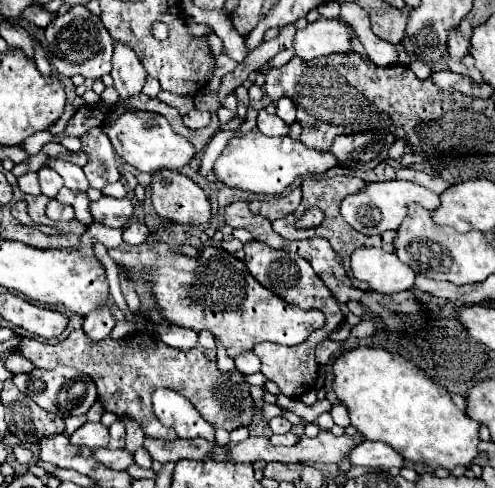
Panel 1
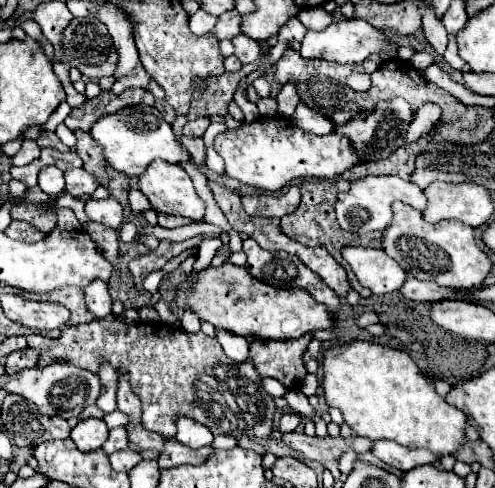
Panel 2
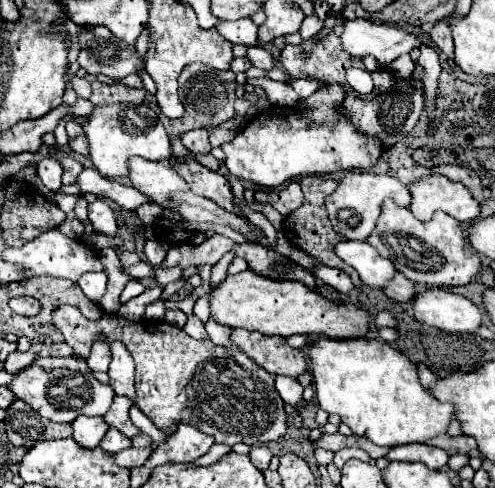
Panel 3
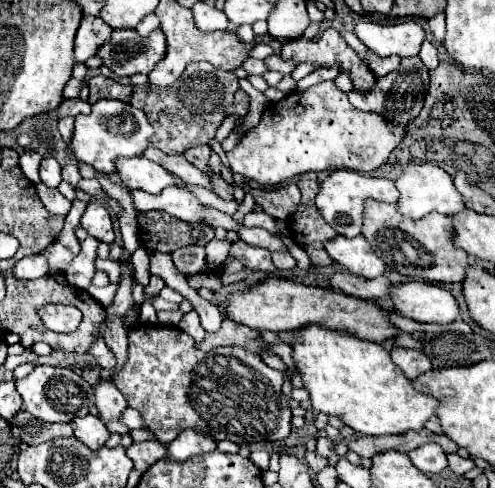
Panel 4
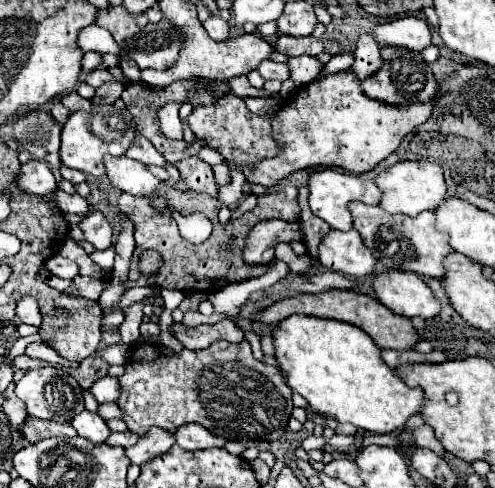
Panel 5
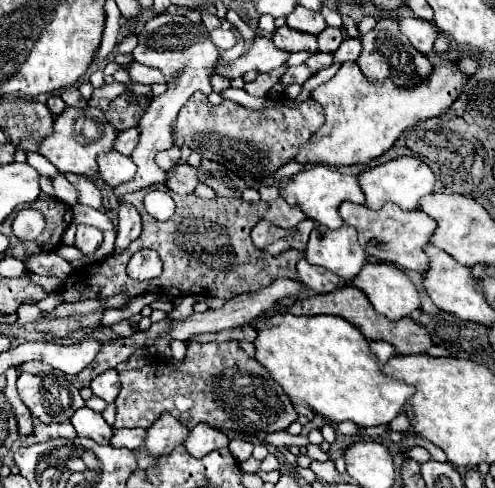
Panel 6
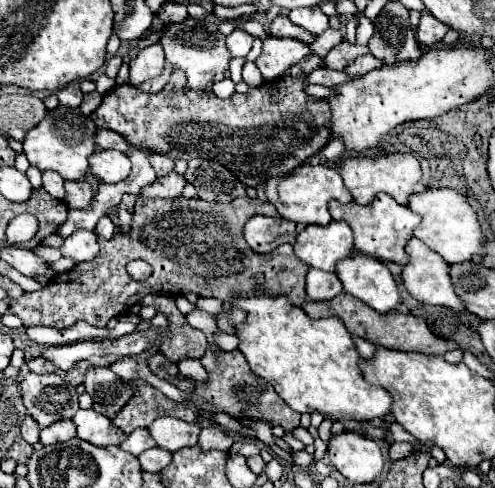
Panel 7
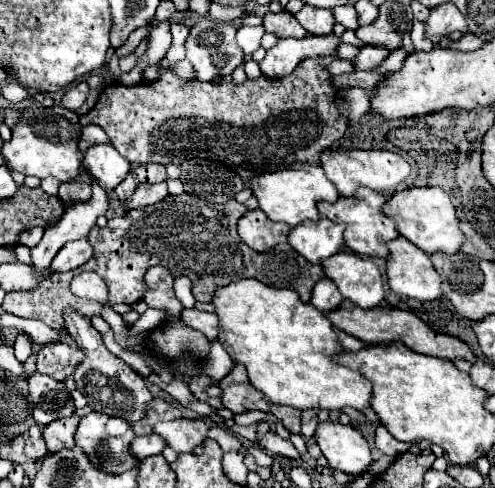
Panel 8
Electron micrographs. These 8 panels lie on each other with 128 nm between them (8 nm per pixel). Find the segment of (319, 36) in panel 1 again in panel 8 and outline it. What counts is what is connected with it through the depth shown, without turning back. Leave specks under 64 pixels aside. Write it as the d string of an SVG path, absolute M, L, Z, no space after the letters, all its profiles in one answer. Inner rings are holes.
M446 2L446 4L440 4L438 8L430 10L430 18L426 22L426 36L432 42L438 42L442 36L452 34L454 30L458 30L462 34L468 32L466 30L466 20L454 4Z

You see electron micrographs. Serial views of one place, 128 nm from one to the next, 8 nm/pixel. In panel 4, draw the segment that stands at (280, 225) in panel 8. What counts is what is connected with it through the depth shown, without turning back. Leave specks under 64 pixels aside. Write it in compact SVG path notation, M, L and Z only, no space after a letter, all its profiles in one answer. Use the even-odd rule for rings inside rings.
M242 240L234 242L230 248L230 256L240 260L246 268L252 270L260 270L260 272L274 272L274 264L270 260L270 252L266 248L258 248L258 246L250 246Z

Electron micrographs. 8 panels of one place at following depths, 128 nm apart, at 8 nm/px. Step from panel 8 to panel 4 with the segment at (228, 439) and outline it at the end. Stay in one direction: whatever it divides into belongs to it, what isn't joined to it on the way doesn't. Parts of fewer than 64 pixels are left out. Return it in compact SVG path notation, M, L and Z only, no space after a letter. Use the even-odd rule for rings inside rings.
M184 430L184 432L178 434L178 438L174 442L168 444L168 456L184 462L192 456L212 452L214 448L216 448L216 442L210 436L198 434L194 430Z

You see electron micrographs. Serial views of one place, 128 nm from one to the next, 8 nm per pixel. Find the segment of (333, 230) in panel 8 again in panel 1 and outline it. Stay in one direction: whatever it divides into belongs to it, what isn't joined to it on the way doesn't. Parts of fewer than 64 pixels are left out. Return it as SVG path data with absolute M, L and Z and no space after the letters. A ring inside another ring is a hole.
M358 248L350 256L352 274L356 280L368 282L370 290L380 294L394 294L412 288L416 274L408 264L400 262L396 254L380 248Z

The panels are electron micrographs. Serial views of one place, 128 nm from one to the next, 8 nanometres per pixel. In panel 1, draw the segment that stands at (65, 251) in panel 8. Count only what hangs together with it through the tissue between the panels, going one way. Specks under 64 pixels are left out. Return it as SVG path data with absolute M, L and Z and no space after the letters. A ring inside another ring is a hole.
M102 196L98 202L90 202L90 214L96 222L102 222L110 228L122 228L126 226L128 218L132 218L134 206L128 198L110 198Z

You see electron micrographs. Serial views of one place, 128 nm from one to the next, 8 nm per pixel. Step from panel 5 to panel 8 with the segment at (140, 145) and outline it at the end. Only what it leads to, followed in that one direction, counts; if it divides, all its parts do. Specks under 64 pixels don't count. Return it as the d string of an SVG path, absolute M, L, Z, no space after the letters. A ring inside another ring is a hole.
M84 126L78 140L78 150L84 152L88 146L100 144L100 142L108 142L108 136L98 126Z

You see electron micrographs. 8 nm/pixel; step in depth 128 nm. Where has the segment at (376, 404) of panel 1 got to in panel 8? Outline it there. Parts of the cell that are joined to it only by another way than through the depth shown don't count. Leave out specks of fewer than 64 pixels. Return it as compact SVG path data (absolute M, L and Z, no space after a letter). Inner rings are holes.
M236 280L228 286L218 288L210 304L214 304L214 312L220 320L216 340L230 354L234 364L246 366L250 384L274 404L286 404L298 410L340 410L344 406L364 410L370 406L372 384L360 372L332 364L332 356L342 350L336 340L336 330L320 310L316 310L312 304L304 304L298 292L290 288L270 288L258 280Z

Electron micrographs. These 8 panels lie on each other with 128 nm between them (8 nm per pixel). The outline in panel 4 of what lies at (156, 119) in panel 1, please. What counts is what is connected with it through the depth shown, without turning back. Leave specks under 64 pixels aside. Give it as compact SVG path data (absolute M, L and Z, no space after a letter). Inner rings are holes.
M100 100L92 106L92 112L88 116L84 114L76 116L74 134L68 148L76 160L90 164L96 172L112 174L114 158L140 156L144 148L150 146L150 136L152 136L152 126L148 124L142 110L118 100Z

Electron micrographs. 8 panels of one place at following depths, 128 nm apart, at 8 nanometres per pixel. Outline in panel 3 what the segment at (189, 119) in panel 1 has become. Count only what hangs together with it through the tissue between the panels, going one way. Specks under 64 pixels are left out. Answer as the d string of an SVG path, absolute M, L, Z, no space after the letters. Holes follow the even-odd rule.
M204 128L200 130L192 130L192 132L186 132L182 136L182 144L186 146L188 154L196 156L196 154L210 154L210 142L208 142L208 132Z

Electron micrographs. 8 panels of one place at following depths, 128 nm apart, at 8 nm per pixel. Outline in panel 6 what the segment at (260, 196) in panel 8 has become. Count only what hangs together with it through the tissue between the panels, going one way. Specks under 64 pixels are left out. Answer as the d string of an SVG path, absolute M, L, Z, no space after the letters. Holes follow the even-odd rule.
M316 164L316 166L310 166L306 170L294 174L290 178L290 182L280 190L280 196L290 206L302 208L302 212L306 214L306 218L316 220L318 224L324 224L324 226L328 226L332 230L340 228L344 224L340 220L340 214L338 214L338 206L344 200L350 200L354 204L364 204L364 194L360 192L360 186L356 184L356 178L340 174L338 170L328 170L328 166L324 166L324 164Z

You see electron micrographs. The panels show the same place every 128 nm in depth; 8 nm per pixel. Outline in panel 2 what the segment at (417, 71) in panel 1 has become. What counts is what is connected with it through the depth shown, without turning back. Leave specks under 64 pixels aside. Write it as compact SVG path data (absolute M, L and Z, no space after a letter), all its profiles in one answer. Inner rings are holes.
M418 51L413 54L409 62L414 69L422 71L433 64L434 59L429 53L425 51Z

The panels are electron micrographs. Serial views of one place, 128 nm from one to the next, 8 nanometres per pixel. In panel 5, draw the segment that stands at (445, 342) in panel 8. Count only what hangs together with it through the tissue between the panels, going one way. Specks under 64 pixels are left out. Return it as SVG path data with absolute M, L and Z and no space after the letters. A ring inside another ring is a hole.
M328 290L320 294L298 294L294 298L286 298L282 302L272 304L264 312L258 314L258 320L264 324L278 324L280 320L292 316L292 314L306 314L306 316L318 316L318 318L334 318L348 324L354 324L362 328L380 348L394 348L394 350L410 350L420 340L418 332L414 330L412 322L404 316L396 316L390 310L386 310L376 298L356 292L356 290Z

